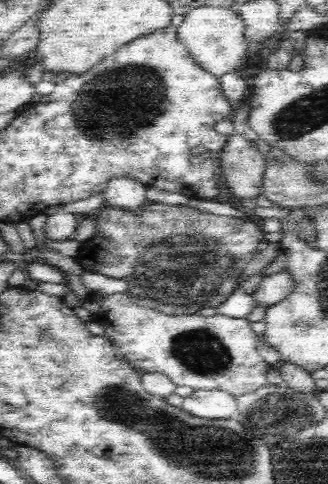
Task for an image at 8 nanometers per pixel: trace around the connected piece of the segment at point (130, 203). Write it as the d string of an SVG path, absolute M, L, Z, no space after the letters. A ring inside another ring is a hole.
M126 175L111 178L107 185L108 188L103 192L105 207L135 211L148 201L147 186Z

